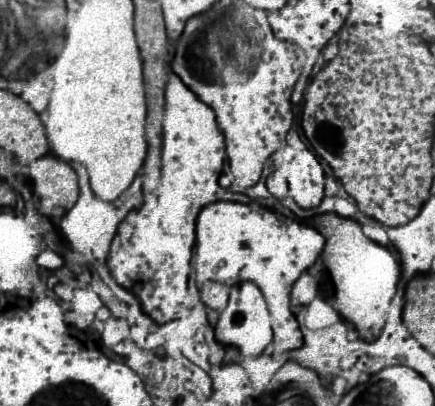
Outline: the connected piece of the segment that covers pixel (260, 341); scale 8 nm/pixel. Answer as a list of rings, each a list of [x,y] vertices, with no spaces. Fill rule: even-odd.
[[[242,282],[242,284],[236,284],[230,288],[230,300],[214,326],[214,336],[222,346],[232,346],[242,356],[260,356],[270,346],[270,342],[272,342],[270,314],[268,314],[264,296],[256,284]]]

